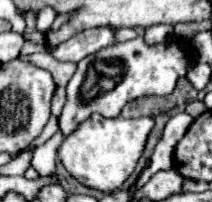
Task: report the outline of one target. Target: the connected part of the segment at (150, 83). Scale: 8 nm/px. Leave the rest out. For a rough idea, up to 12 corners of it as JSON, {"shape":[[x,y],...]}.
{"shape":[[142,36],[78,62],[60,114],[70,136],[92,114],[170,94],[194,62],[178,40]]}

